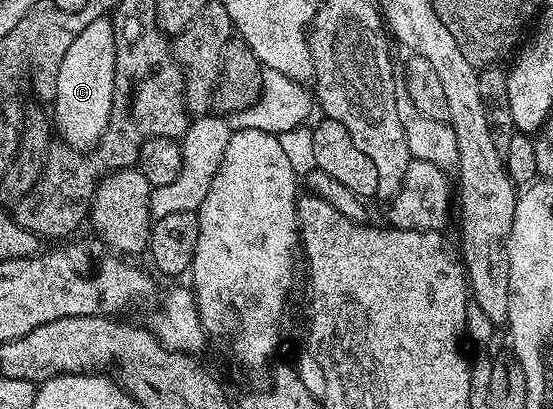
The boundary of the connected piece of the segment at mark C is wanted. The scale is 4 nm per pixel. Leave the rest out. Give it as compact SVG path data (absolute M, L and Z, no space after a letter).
M106 17L88 24L80 34L74 36L72 45L62 52L60 73L54 82L56 95L52 104L52 127L56 135L58 130L59 137L68 146L89 152L101 142L112 113L115 65L114 24Z

